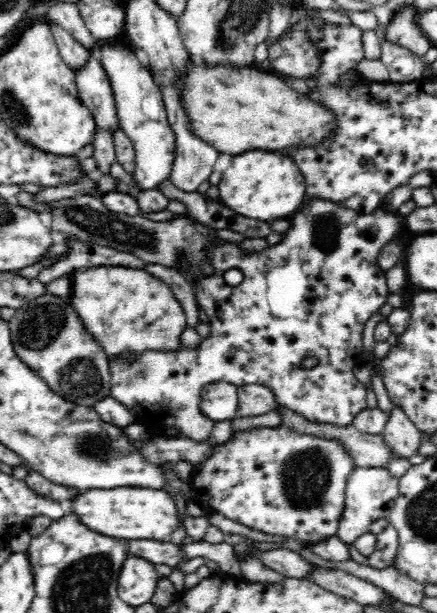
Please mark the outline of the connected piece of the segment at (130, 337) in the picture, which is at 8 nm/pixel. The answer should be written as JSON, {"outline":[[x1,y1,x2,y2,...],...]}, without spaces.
{"outline":[[124,265,98,266,82,272,78,270,72,280,74,288,68,299,70,305,76,309,84,329,88,329,88,333,104,347,108,360,119,357,124,351,130,351,130,357,135,359,145,350,175,351,184,347,179,339,182,331,188,327,184,309,168,284,153,274]]}

